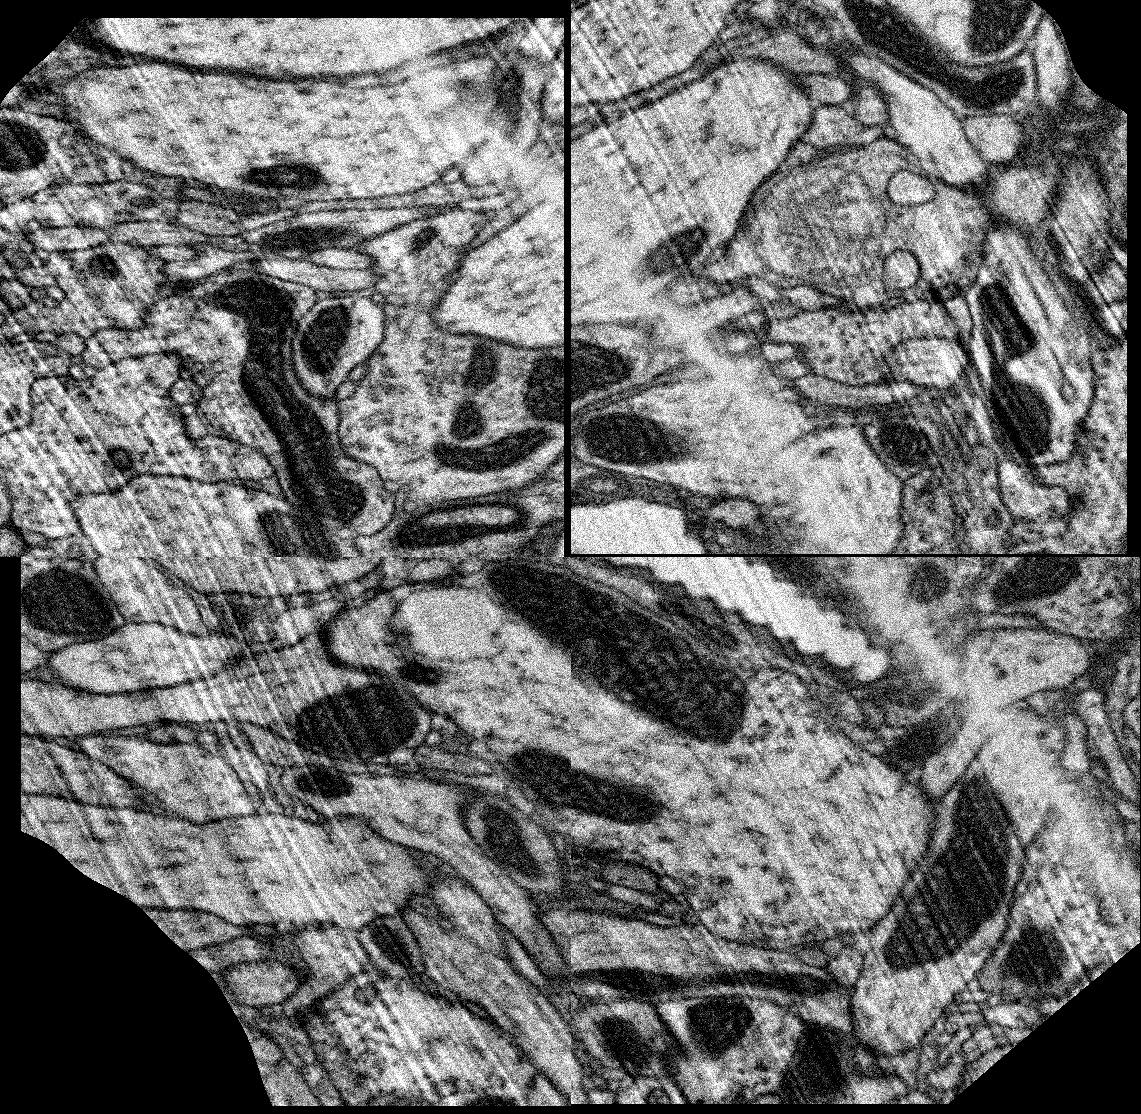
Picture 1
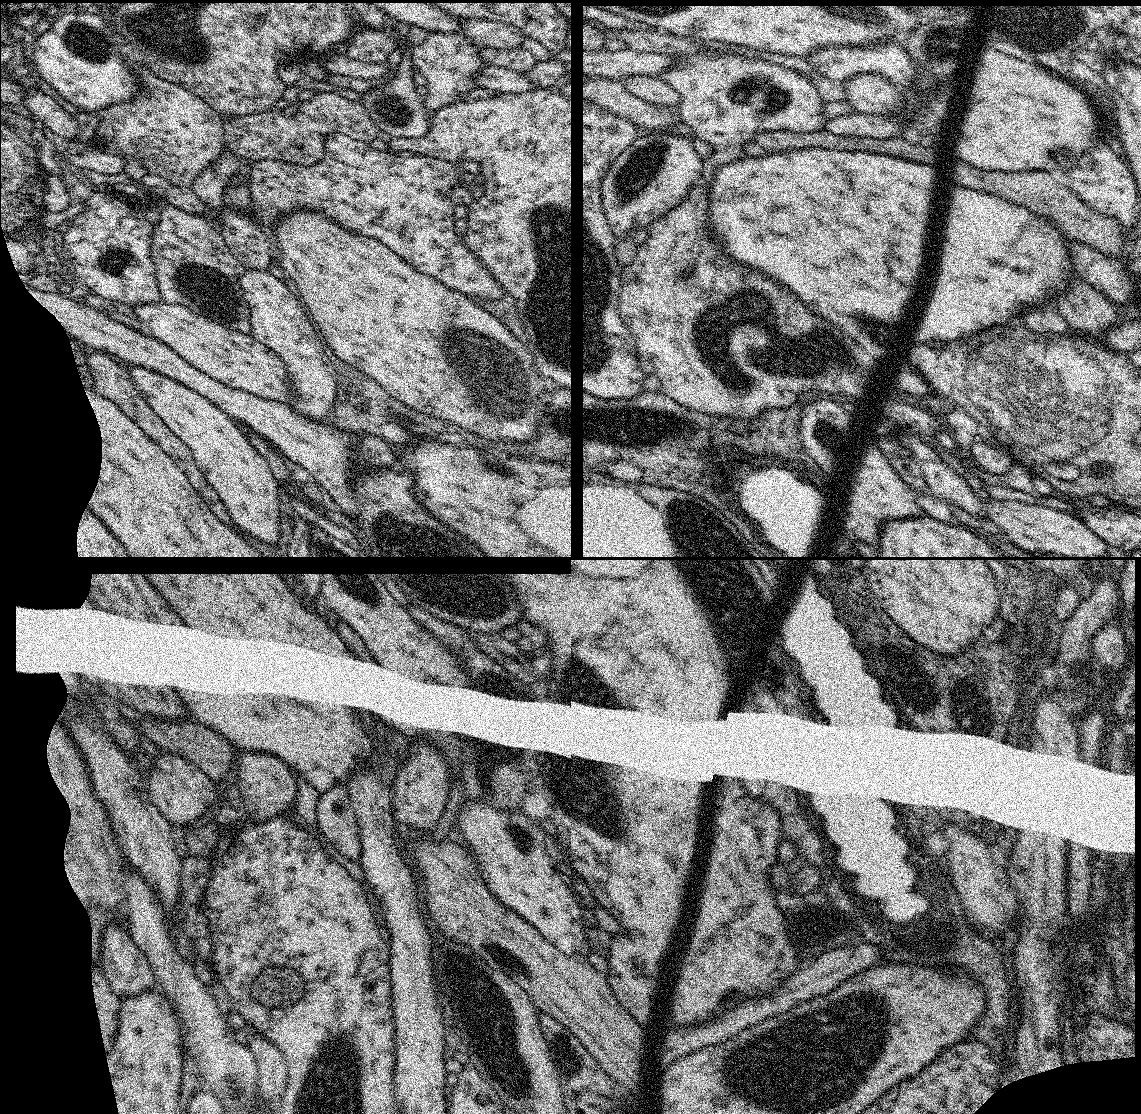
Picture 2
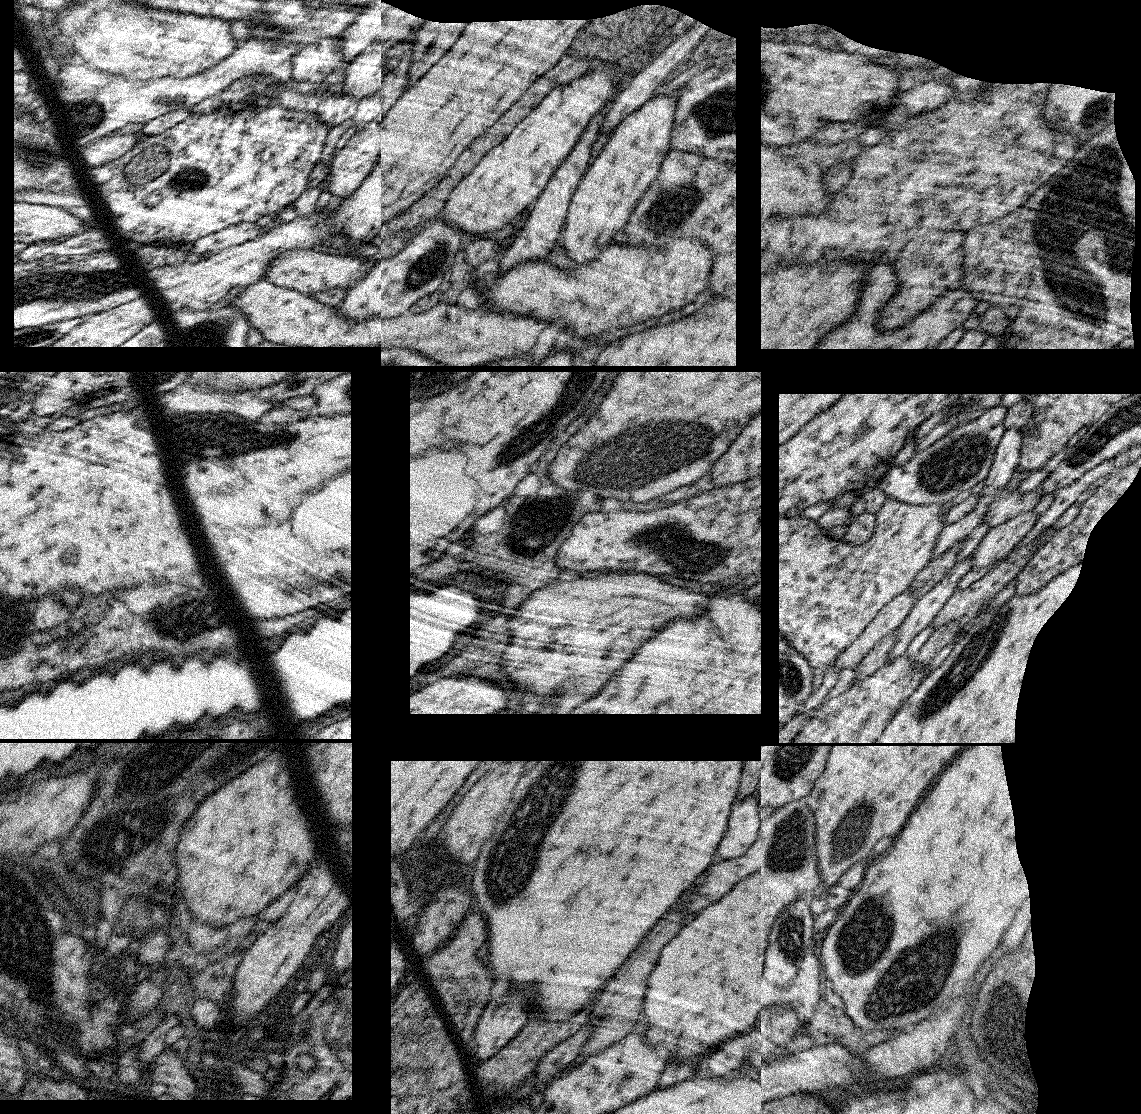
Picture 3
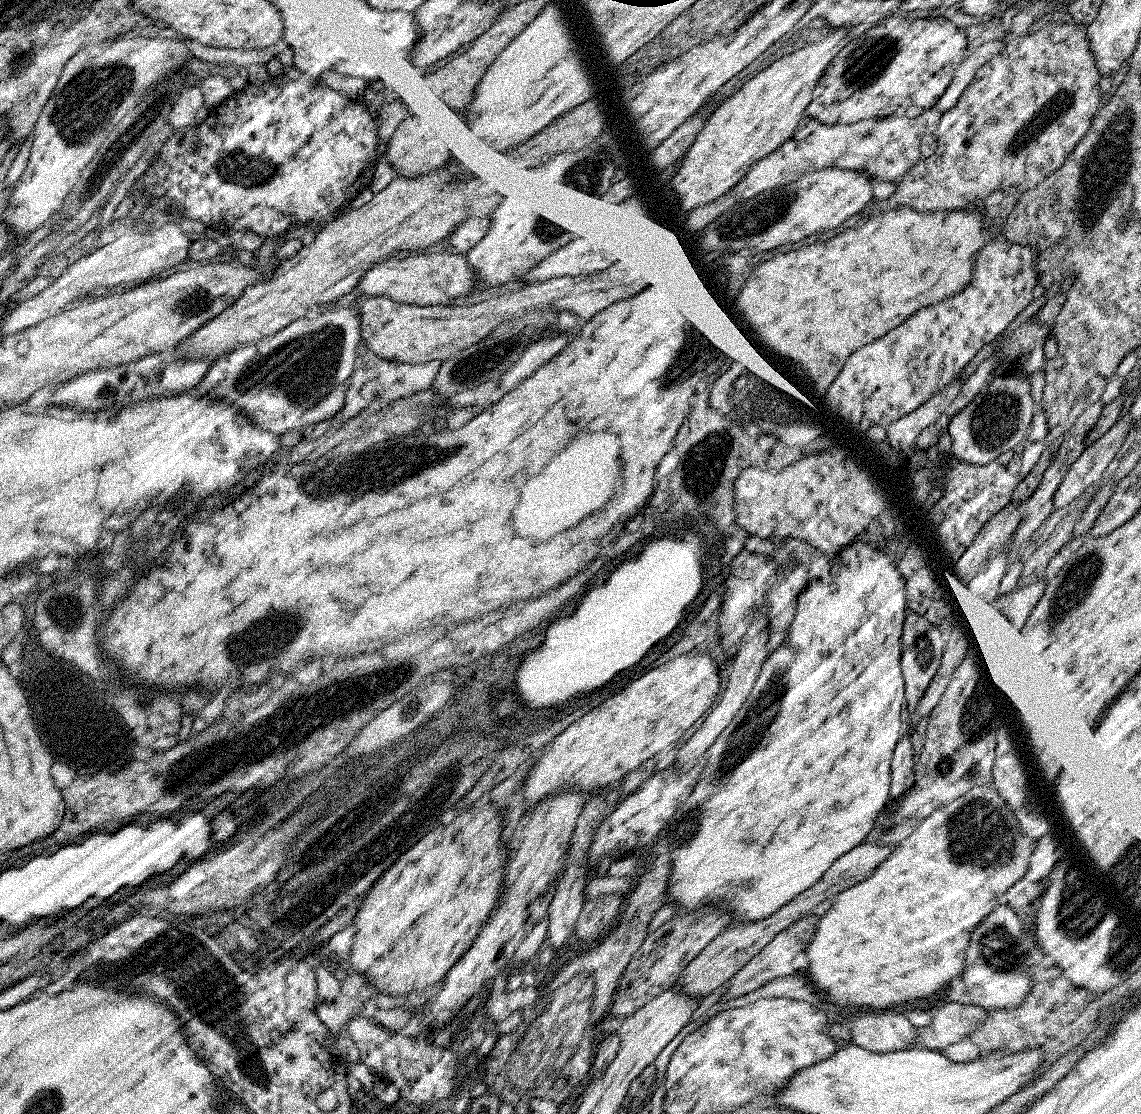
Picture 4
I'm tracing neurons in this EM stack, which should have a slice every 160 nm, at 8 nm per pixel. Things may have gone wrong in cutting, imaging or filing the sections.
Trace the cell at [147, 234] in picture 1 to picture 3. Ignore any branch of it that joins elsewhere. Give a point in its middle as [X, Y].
[1001, 540]

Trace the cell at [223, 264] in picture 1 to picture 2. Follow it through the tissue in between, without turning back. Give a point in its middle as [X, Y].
[507, 82]

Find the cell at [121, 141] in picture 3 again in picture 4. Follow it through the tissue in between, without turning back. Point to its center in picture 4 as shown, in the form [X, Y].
[185, 114]

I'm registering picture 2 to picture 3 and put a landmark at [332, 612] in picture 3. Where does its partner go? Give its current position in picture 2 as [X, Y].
[734, 515]

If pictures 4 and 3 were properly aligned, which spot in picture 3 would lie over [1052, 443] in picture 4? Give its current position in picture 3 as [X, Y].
[1001, 492]

